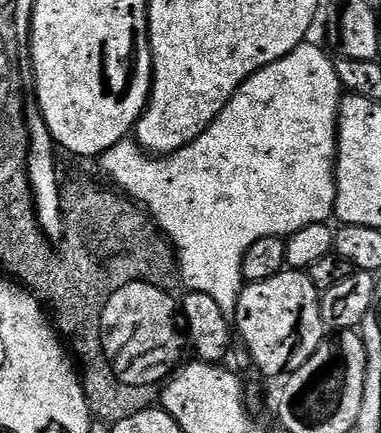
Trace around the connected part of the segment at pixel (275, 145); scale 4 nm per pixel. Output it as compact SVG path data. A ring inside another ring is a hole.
M305 43L294 47L294 51L290 51L290 55L286 55L282 59L262 67L254 75L250 75L250 79L246 79L242 83L242 87L238 87L238 91L230 99L228 106L216 116L214 123L210 123L210 127L206 127L202 131L202 135L198 135L198 139L194 139L194 143L167 155L149 155L141 149L139 141L125 139L114 143L114 147L110 147L98 158L101 171L106 176L112 177L113 183L111 182L111 184L143 206L152 220L156 222L160 232L171 242L178 258L183 288L193 293L210 295L210 299L214 299L214 303L218 303L218 307L222 307L222 311L229 315L235 314L240 290L245 284L242 275L242 255L246 255L246 251L250 251L253 243L258 243L258 239L267 237L287 239L294 231L302 231L302 227L310 227L310 223L327 222L336 211L336 131L340 127L342 86L338 79L336 61L328 58L318 46L312 44Z

